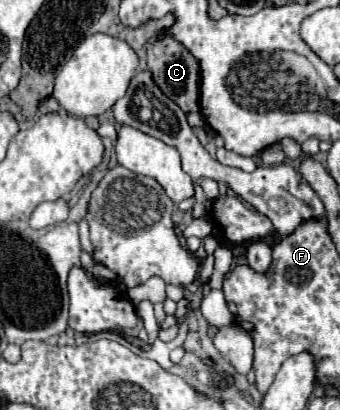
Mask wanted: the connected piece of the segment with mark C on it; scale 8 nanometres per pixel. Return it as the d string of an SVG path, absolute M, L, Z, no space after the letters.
M165 37L163 41L147 45L147 65L153 73L159 89L173 99L183 111L199 111L199 65L195 57L175 39Z

